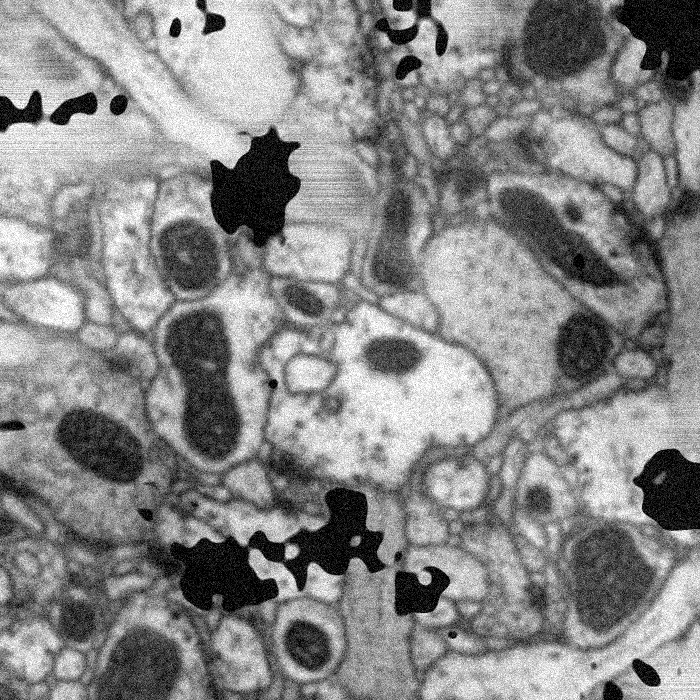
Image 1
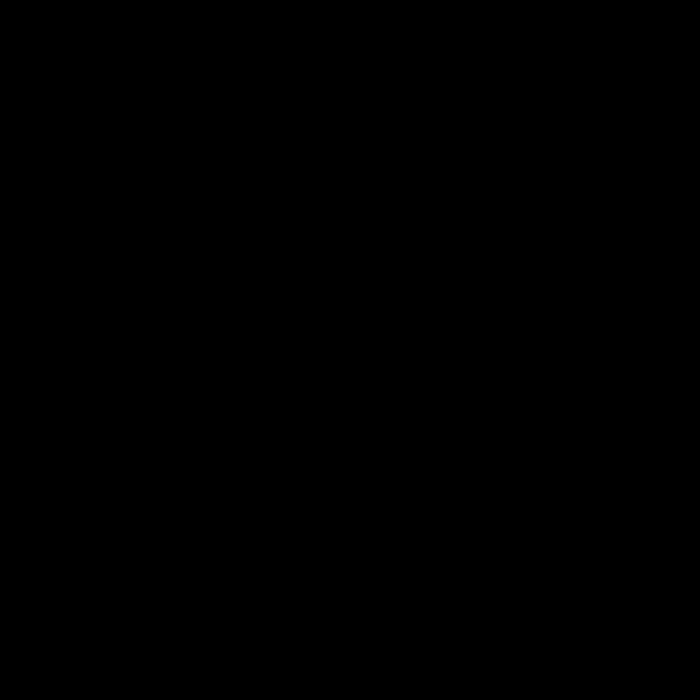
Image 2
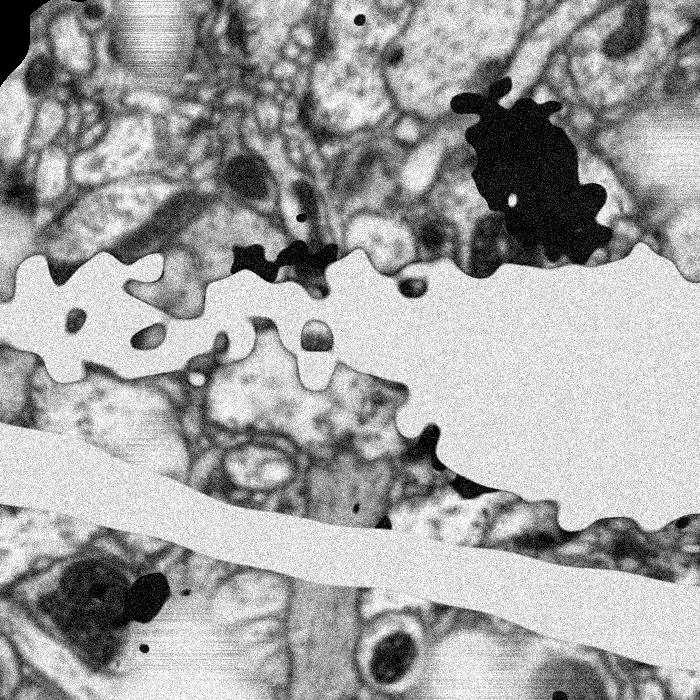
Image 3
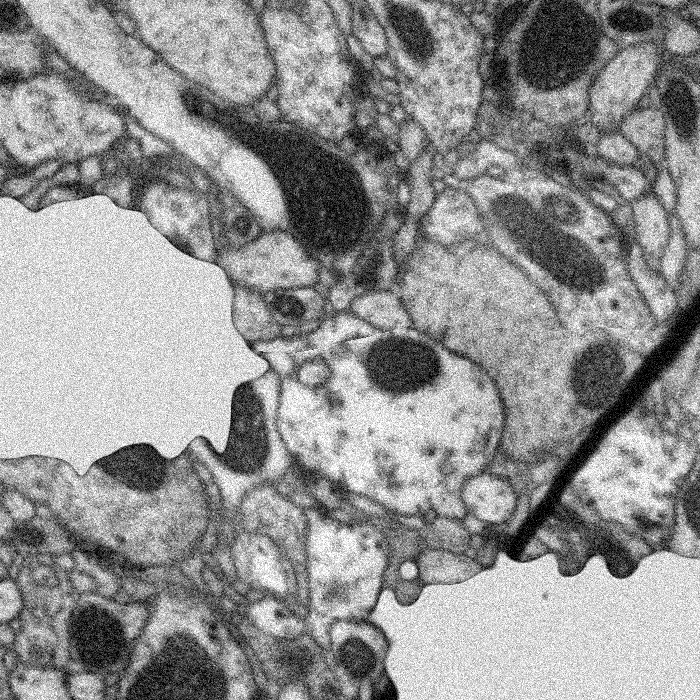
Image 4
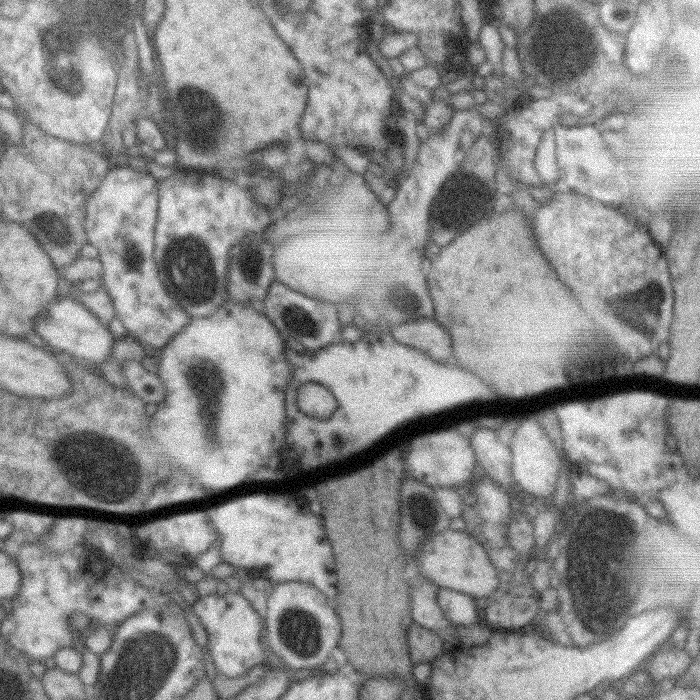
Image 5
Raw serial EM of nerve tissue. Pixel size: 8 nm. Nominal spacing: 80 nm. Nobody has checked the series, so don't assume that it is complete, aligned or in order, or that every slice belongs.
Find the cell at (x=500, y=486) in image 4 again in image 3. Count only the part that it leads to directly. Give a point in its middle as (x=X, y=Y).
(x=255, y=467)

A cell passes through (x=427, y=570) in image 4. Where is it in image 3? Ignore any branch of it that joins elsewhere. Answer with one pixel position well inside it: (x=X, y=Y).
(x=247, y=595)

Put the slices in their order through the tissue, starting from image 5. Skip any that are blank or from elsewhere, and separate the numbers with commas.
5, 3, 1, 4

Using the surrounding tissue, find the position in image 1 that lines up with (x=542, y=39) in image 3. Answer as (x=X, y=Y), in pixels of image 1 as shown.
(x=139, y=68)

